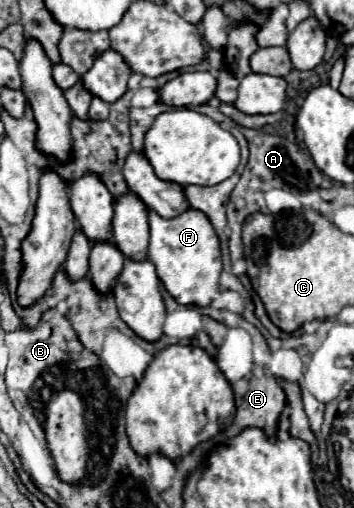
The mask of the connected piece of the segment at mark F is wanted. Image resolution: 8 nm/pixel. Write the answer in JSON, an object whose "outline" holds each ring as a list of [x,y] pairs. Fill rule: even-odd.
{"outline":[[[187,209],[185,213],[163,219],[157,213],[149,213],[149,261],[157,269],[157,277],[165,285],[167,293],[181,305],[207,307],[219,293],[221,275],[221,251],[215,229],[199,211]]]}

